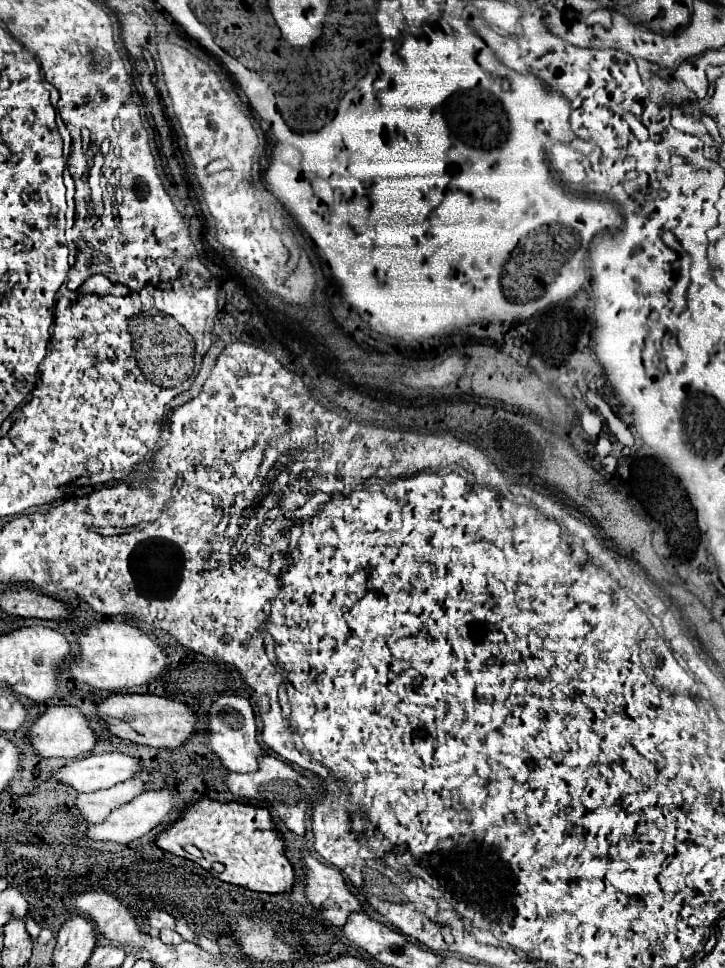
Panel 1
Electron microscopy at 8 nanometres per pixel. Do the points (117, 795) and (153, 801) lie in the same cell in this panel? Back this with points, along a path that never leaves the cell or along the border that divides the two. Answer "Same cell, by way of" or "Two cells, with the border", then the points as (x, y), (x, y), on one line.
Two cells, with the border (86, 825), (103, 822), (113, 809), (130, 802), (130, 800), (133, 800), (137, 795), (142, 794), (146, 790)

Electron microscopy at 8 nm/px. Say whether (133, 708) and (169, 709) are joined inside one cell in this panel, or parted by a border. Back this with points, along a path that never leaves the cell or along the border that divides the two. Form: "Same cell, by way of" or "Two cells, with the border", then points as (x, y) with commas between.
Same cell, by way of (151, 709)

